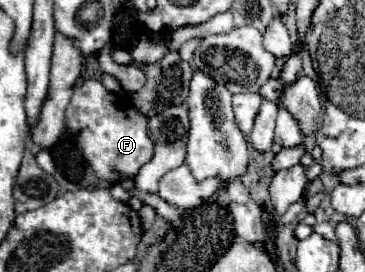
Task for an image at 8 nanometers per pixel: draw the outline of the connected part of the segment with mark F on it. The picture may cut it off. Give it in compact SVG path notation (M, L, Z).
M84 79L74 85L74 95L66 109L66 131L72 135L76 147L98 179L108 183L134 179L154 155L154 141L148 135L148 119L126 97L118 97L112 91L108 97L108 89L100 79Z

